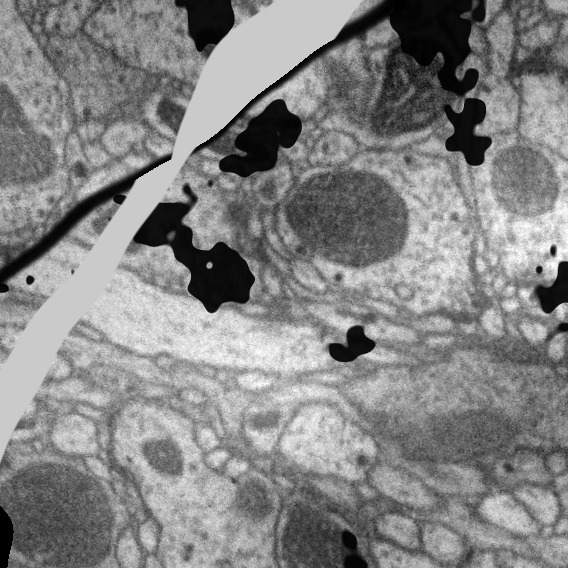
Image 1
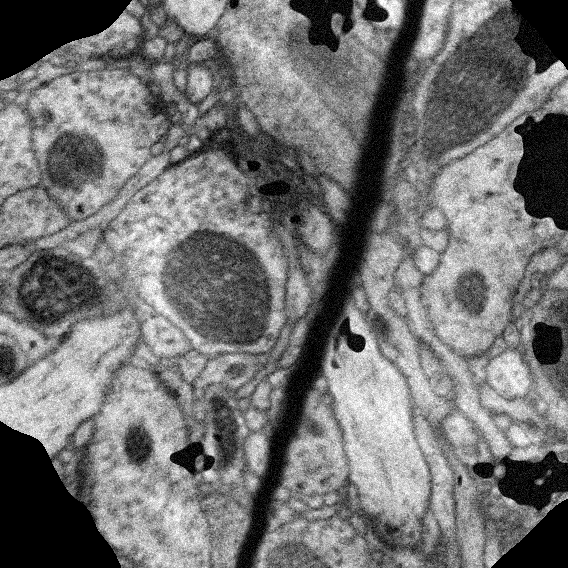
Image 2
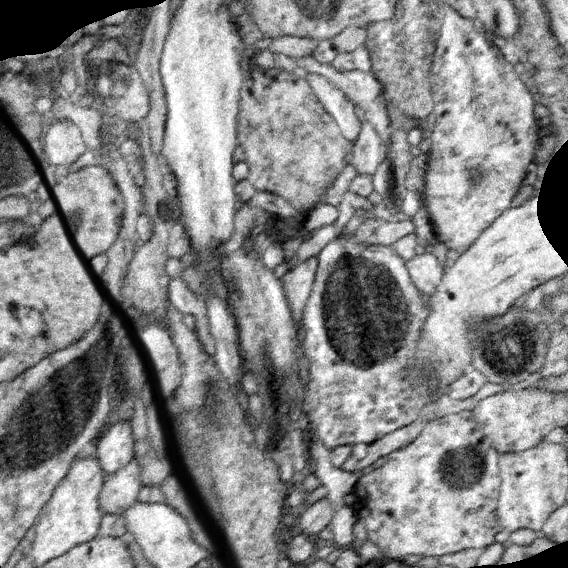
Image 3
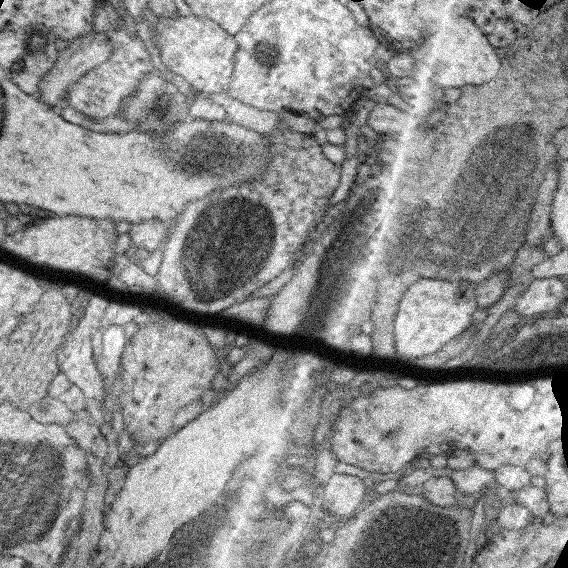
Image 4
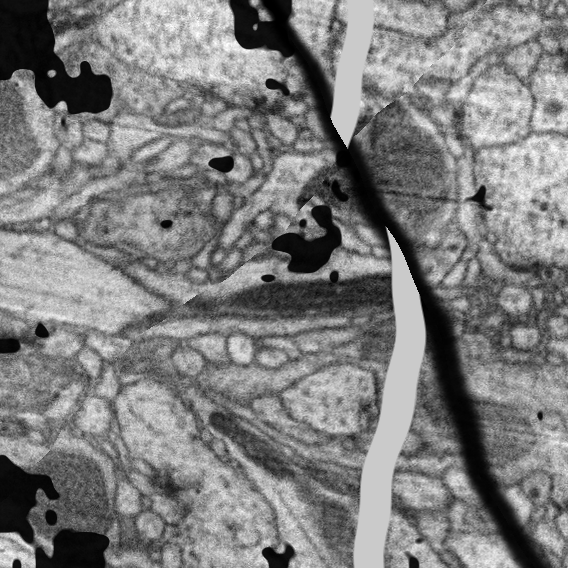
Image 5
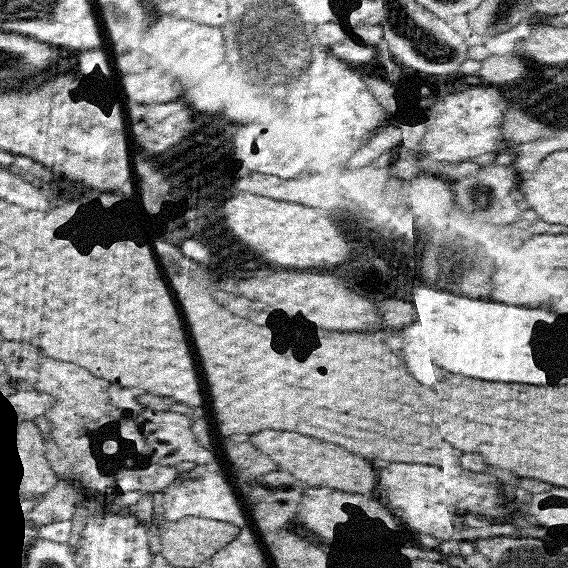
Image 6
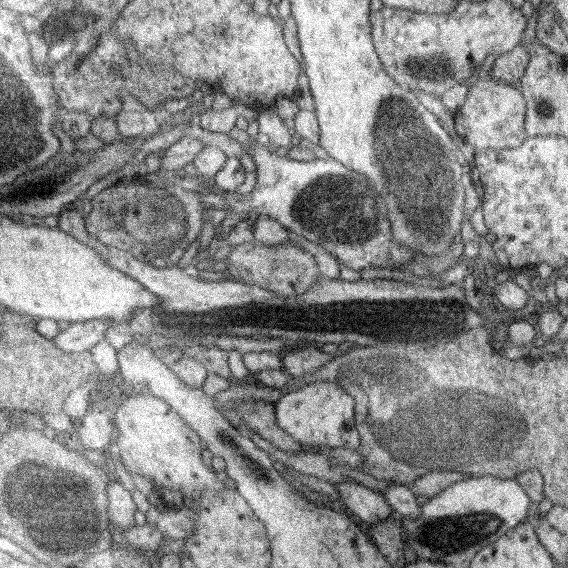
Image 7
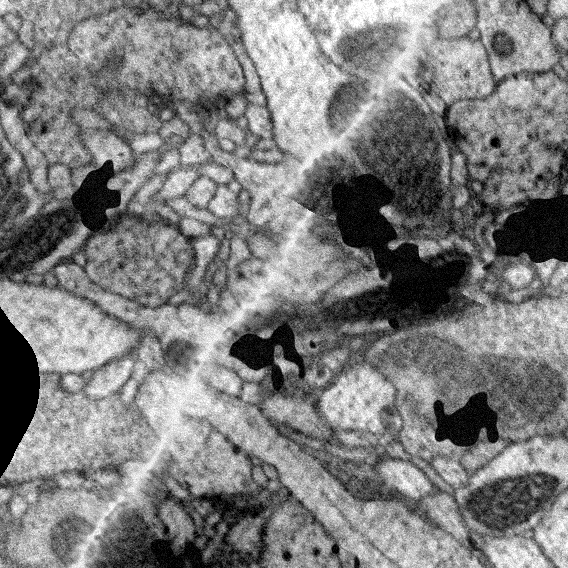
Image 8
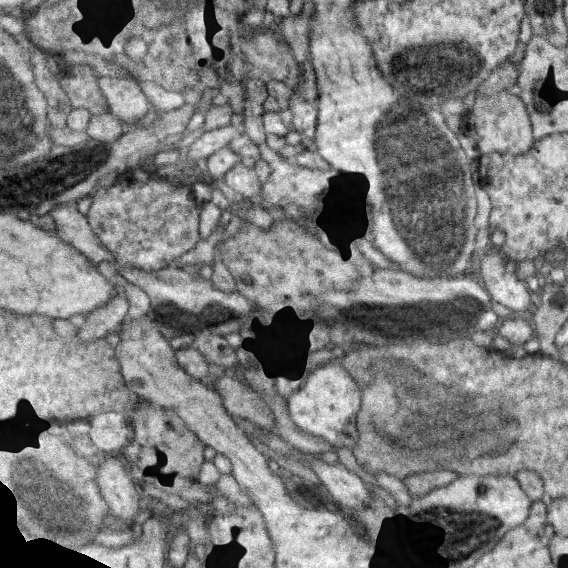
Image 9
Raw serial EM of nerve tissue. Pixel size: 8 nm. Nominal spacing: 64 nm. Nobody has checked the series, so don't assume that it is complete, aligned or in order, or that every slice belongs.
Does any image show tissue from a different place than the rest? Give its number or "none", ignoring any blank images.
6

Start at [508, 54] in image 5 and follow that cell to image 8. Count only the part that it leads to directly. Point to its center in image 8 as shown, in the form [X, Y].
[460, 24]

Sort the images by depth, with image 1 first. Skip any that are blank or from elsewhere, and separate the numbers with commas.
1, 2, 3, 4, 5, 7, 8, 9

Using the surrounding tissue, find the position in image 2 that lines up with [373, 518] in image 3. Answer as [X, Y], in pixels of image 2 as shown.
[141, 96]

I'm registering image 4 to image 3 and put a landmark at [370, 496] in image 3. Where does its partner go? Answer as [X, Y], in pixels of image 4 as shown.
[343, 98]

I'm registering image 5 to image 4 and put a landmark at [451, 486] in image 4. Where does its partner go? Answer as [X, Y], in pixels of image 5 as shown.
[136, 512]

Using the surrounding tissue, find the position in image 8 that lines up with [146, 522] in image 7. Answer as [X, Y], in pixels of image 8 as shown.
[206, 542]

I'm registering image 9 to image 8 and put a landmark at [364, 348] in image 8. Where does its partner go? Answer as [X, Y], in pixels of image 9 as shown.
[334, 358]

